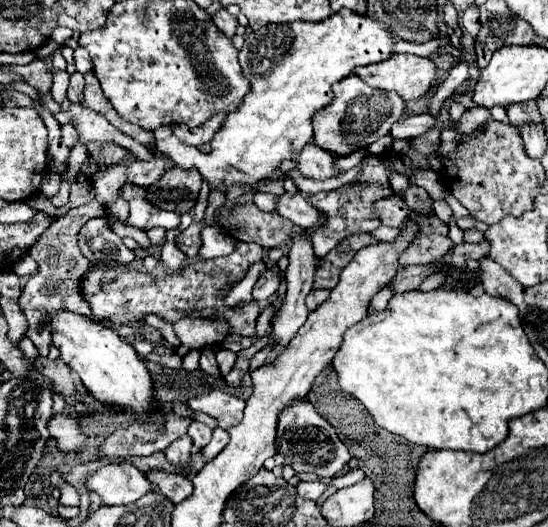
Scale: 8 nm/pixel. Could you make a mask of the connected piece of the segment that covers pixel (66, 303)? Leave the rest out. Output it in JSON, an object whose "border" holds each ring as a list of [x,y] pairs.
{"border":[[[92,200],[78,208],[70,208],[64,216],[54,218],[52,226],[48,230],[44,230],[44,234],[36,240],[36,246],[32,246],[32,250],[28,250],[28,256],[32,260],[36,260],[36,264],[38,264],[38,272],[26,280],[18,304],[20,304],[22,312],[26,314],[26,320],[30,326],[26,336],[36,344],[36,348],[40,350],[40,356],[48,356],[48,348],[52,344],[52,340],[50,340],[52,314],[56,314],[60,310],[70,310],[70,312],[76,312],[76,314],[82,314],[88,318],[92,316],[88,304],[84,302],[80,286],[78,286],[80,278],[88,272],[88,266],[90,266],[90,262],[84,258],[84,254],[78,248],[78,232],[90,218],[104,216],[102,208],[104,206],[98,200]]]}

